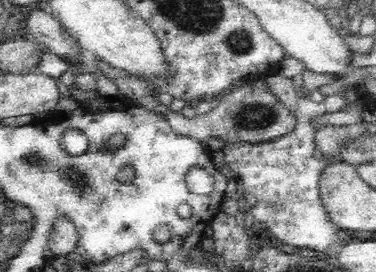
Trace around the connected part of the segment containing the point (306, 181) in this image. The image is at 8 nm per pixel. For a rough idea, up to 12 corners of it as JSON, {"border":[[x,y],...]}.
{"border":[[300,99],[300,123],[258,144],[226,141],[226,165],[258,198],[257,225],[329,253],[337,228],[319,195],[312,119],[342,111]]}

